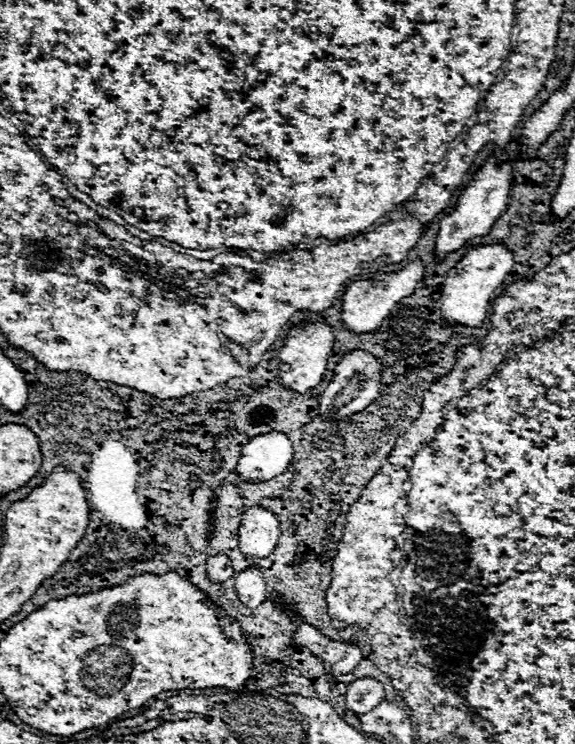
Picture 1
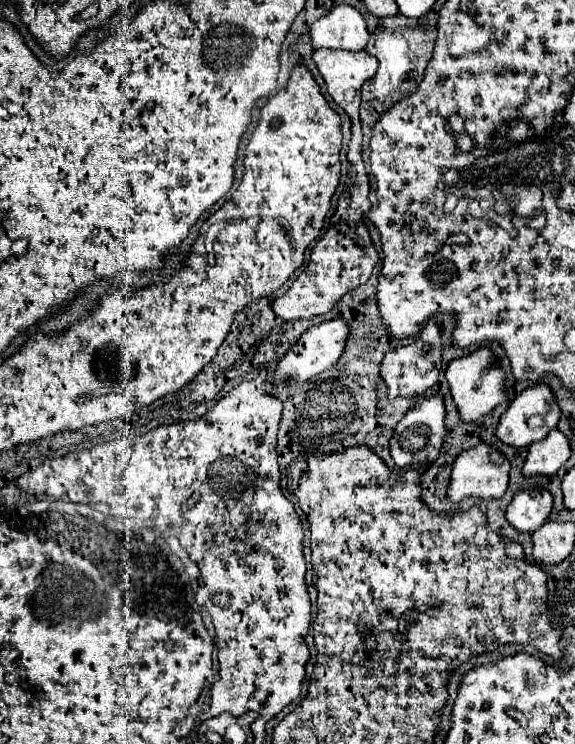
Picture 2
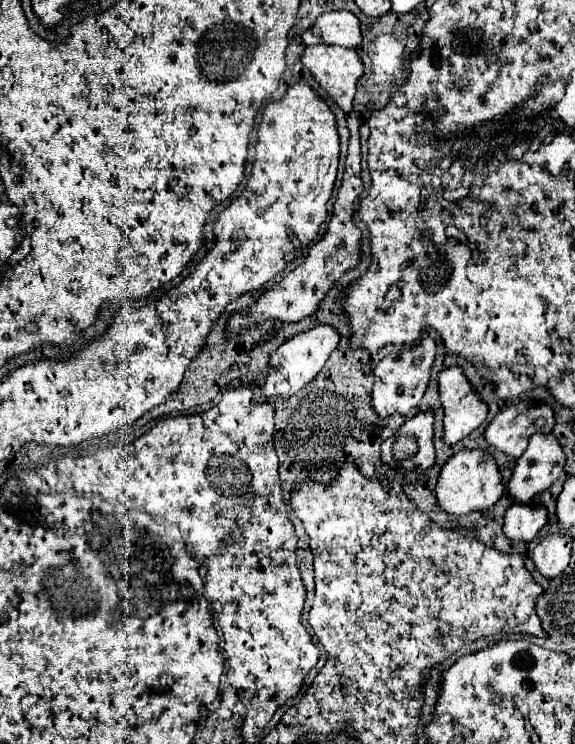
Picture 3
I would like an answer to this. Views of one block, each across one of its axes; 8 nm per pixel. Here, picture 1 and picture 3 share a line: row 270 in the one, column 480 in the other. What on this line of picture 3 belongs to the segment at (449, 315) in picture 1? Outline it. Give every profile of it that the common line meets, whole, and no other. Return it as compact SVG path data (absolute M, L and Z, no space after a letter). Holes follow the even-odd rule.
M480 448L456 452L442 466L438 486L436 486L438 506L444 512L454 514L454 516L464 516L464 514L470 514L470 512L490 510L500 500L502 494L504 494L504 484L502 484L498 464L488 450L480 450Z

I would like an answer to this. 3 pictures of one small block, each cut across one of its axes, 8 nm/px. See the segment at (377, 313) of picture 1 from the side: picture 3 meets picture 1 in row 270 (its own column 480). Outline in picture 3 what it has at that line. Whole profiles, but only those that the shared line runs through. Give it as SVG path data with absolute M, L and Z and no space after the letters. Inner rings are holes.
M460 366L440 372L440 400L444 406L444 442L450 446L466 438L488 416L488 404L480 400Z

